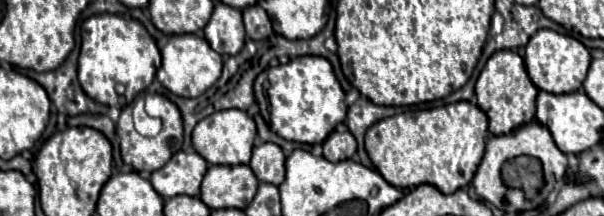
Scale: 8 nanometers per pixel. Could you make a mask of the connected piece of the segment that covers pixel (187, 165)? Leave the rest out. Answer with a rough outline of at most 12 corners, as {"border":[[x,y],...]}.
{"border":[[179,150],[151,174],[163,198],[199,196],[205,158]]}

